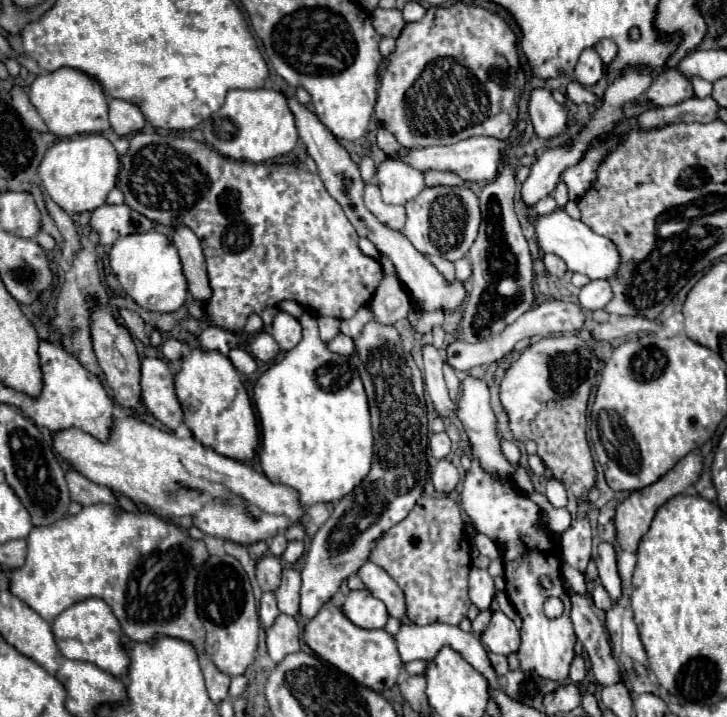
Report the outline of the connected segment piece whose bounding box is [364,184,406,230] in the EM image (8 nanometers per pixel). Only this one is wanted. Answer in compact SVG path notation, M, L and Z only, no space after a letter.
M366 184L364 188L364 202L368 206L368 210L388 228L392 230L402 230L404 222L406 222L406 210L404 206L392 206L386 204L380 196L380 190L376 184Z

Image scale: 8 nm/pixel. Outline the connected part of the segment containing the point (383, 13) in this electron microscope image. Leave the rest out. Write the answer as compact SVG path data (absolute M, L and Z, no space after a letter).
M376 8L372 12L372 24L380 36L392 36L392 38L398 38L402 28L406 26L402 12L396 8L392 8L392 10Z

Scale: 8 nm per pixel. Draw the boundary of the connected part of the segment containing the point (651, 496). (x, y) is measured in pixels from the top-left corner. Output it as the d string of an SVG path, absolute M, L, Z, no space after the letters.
M692 452L688 456L684 456L668 474L664 474L658 482L654 482L652 486L646 486L646 488L640 488L636 492L632 492L626 500L622 500L618 506L616 506L616 516L614 516L614 526L616 526L616 538L618 538L618 544L622 550L626 552L636 552L638 548L638 542L640 538L648 532L650 528L650 522L656 514L656 510L668 502L672 496L676 494L682 494L688 486L692 486L698 476L702 472L702 456Z

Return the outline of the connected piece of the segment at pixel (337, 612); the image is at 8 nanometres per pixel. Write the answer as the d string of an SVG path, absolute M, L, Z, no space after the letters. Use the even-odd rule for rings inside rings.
M330 600L322 610L306 624L304 642L326 662L352 676L356 682L372 688L374 692L384 692L396 686L398 674L402 670L402 660L396 650L396 640L386 630L366 630L352 624L342 612L340 604Z

